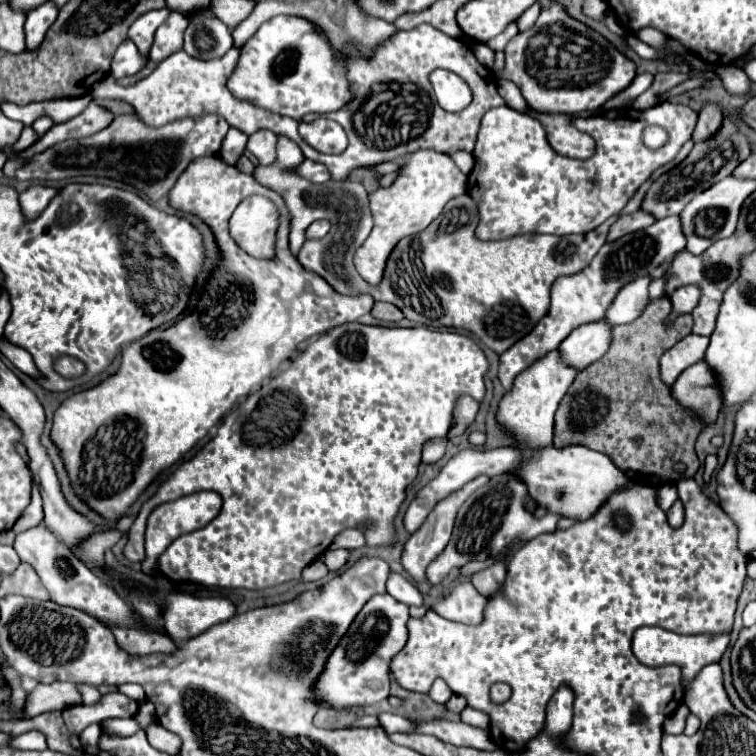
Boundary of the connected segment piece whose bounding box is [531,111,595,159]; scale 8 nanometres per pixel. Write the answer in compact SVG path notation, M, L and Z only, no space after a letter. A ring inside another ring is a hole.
M533 111L531 117L541 119L545 127L549 127L549 143L559 155L571 159L589 159L595 153L595 139L587 133L569 127L569 117L561 113L537 113Z

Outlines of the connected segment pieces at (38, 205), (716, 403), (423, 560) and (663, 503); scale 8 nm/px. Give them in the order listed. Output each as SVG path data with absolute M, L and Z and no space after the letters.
M31 187L31 189L27 189L25 193L21 193L19 201L21 201L23 215L25 215L29 221L37 219L55 193L57 193L57 191L51 189L51 187Z
M705 361L685 369L671 387L671 397L685 409L693 411L703 425L711 427L721 409L721 391Z
M477 477L477 479L473 479L473 481L469 481L469 483L465 483L459 491L453 491L449 497L445 497L443 501L439 501L437 505L435 505L435 509L429 513L429 517L425 519L425 523L409 537L409 541L405 543L405 549L403 549L403 555L401 555L401 565L403 565L403 569L411 575L411 579L417 583L417 589L422 594L428 594L431 587L431 583L427 581L427 577L425 577L425 569L427 569L427 565L445 549L445 545L449 543L449 537L451 537L451 531L453 531L453 523L455 523L455 517L457 517L457 511L459 511L459 507L465 503L465 499L473 493L473 491L477 491L481 485L485 485L489 479L487 477Z
M661 485L657 489L657 505L663 511L669 511L669 507L675 503L677 499L677 487L675 485Z

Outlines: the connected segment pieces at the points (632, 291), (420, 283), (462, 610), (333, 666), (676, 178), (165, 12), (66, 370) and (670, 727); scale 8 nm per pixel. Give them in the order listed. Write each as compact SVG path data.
M649 277L635 279L633 283L627 283L619 293L617 299L611 303L611 307L605 313L605 321L609 327L625 325L631 323L641 315L641 311L647 307L647 287L649 287Z
M467 195L451 199L445 211L425 231L421 231L415 239L403 239L399 243L391 255L391 261L387 263L383 281L375 285L373 299L401 307L407 319L427 327L467 329L499 355L523 339L547 313L551 283L557 277L583 271L593 255L601 249L609 233L609 223L603 223L585 235L519 235L505 241L479 241L473 233L475 225L477 207L473 199Z
M471 583L457 585L449 597L433 605L433 609L441 617L449 621L459 619L465 625L479 625L483 621L485 607L487 607L487 597L483 597Z
M389 593L371 597L351 623L351 629L341 637L341 641L325 661L321 675L313 683L313 699L317 699L319 705L337 711L353 705L373 705L387 699L391 661L405 647L407 621L407 605L399 603Z
M725 121L721 127L721 133L717 133L715 139L709 139L709 143L697 143L683 163L679 163L669 173L661 175L651 185L651 189L643 201L643 209L651 211L657 219L663 219L669 215L679 215L683 211L685 203L689 203L689 199L693 199L693 195L709 189L713 183L721 181L725 175L731 175L731 171L741 161L745 161L749 157L749 153L751 151L749 151L747 137L743 133L739 133L733 123Z
M167 7L163 9L155 9L155 11L149 11L145 15L141 15L139 19L135 19L135 23L129 27L129 37L131 41L137 45L139 53L143 57L149 55L151 51L151 45L153 45L153 33L157 31L157 27L161 23L165 23L165 19L171 15L171 11Z
M61 357L55 361L55 371L63 377L77 377L85 371L85 365L73 357Z
M679 705L679 709L673 715L669 715L669 719L665 719L665 723L663 723L665 731L667 733L683 733L687 713L689 713L689 709L685 705Z

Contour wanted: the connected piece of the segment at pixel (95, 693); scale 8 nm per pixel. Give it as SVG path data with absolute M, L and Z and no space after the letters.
M79 684L77 687L82 695L83 704L85 705L95 704L101 698L101 694L96 687L85 684Z

